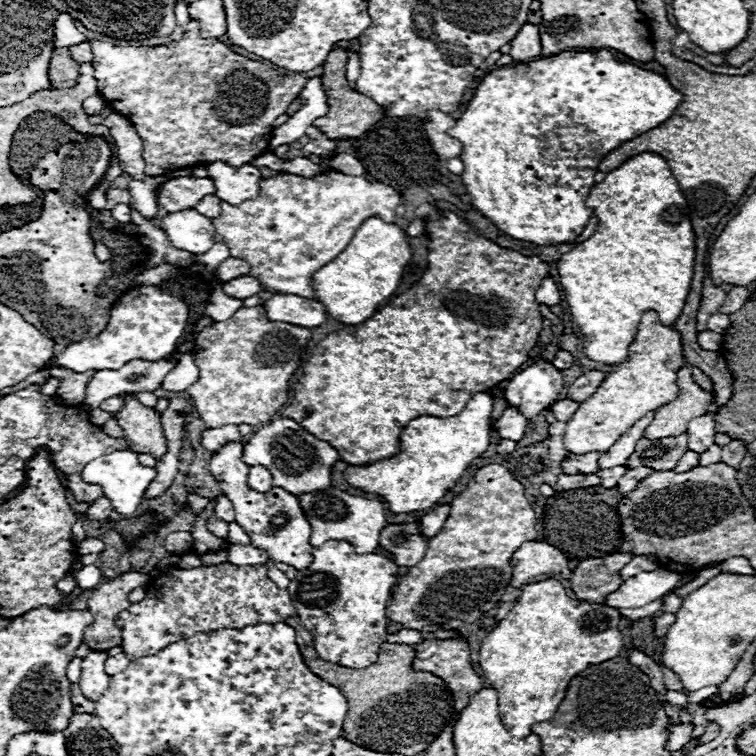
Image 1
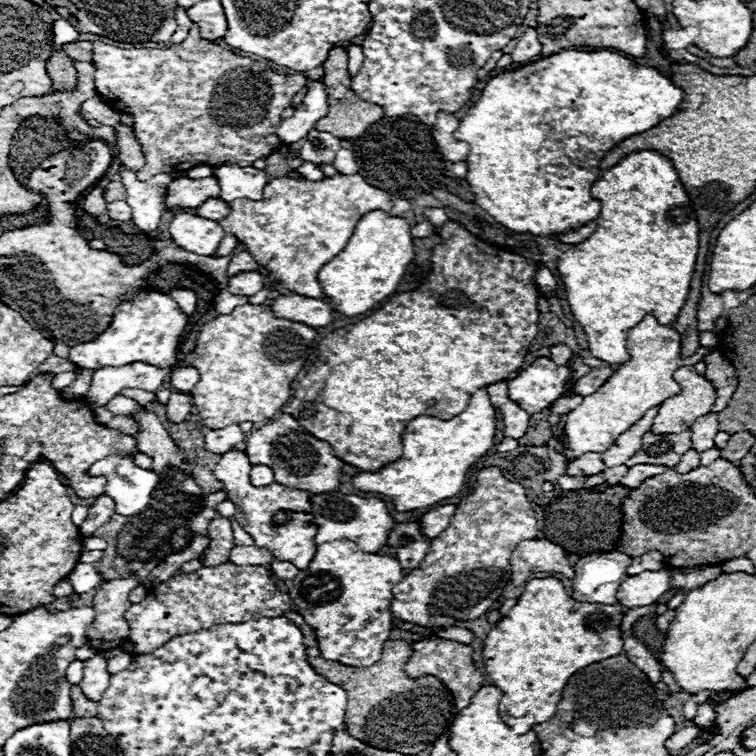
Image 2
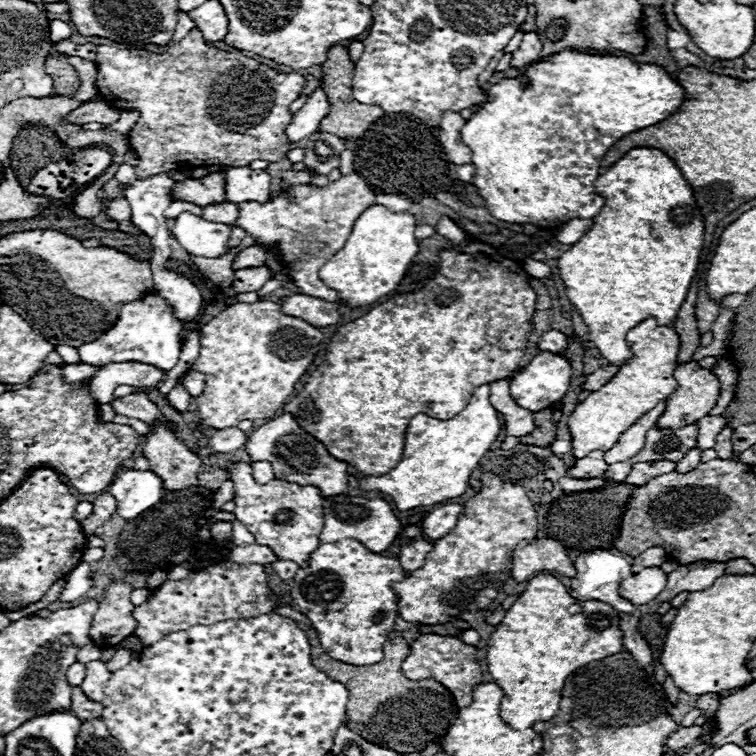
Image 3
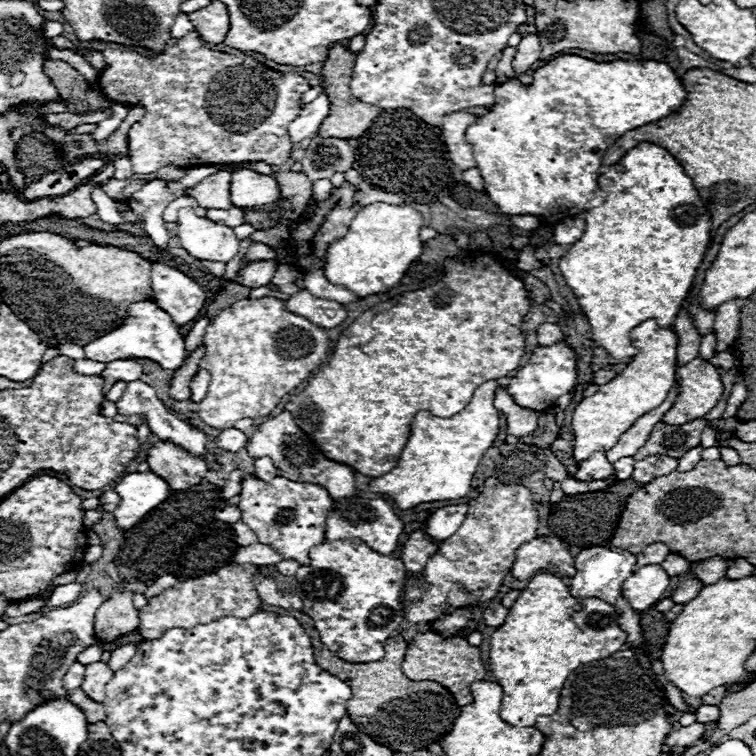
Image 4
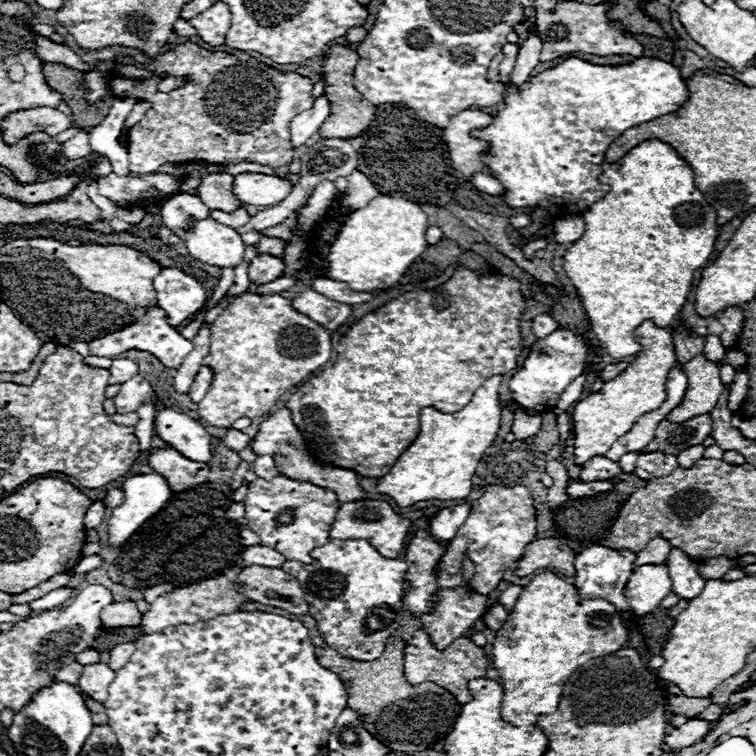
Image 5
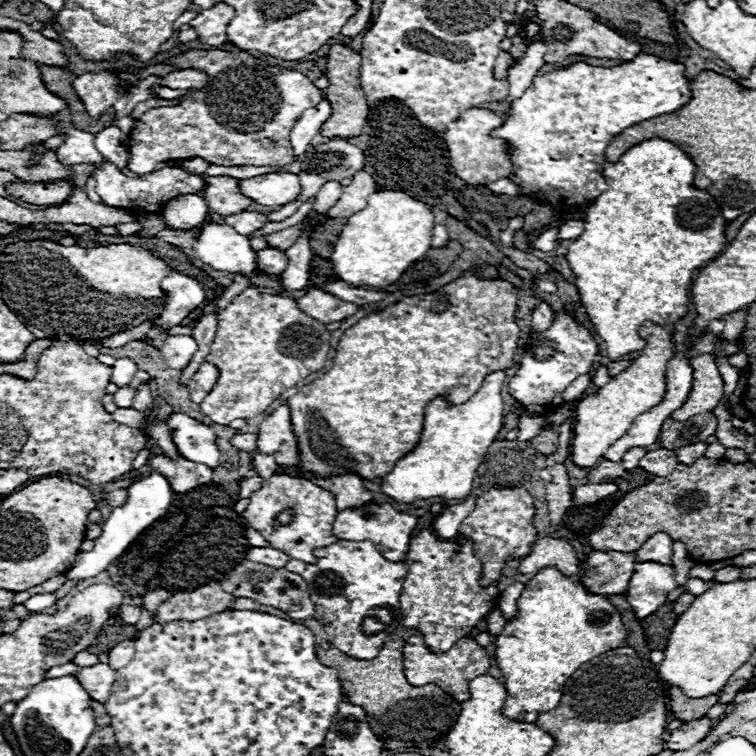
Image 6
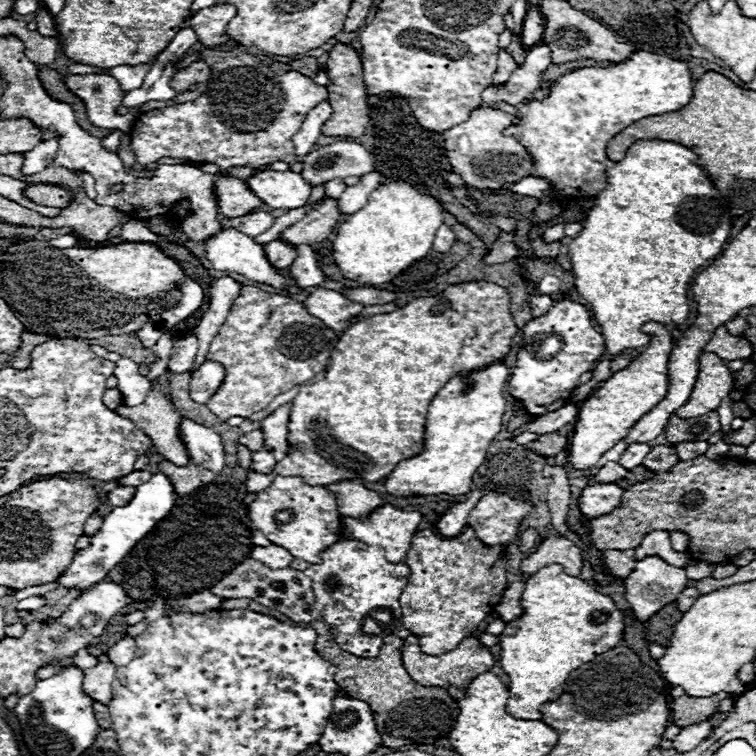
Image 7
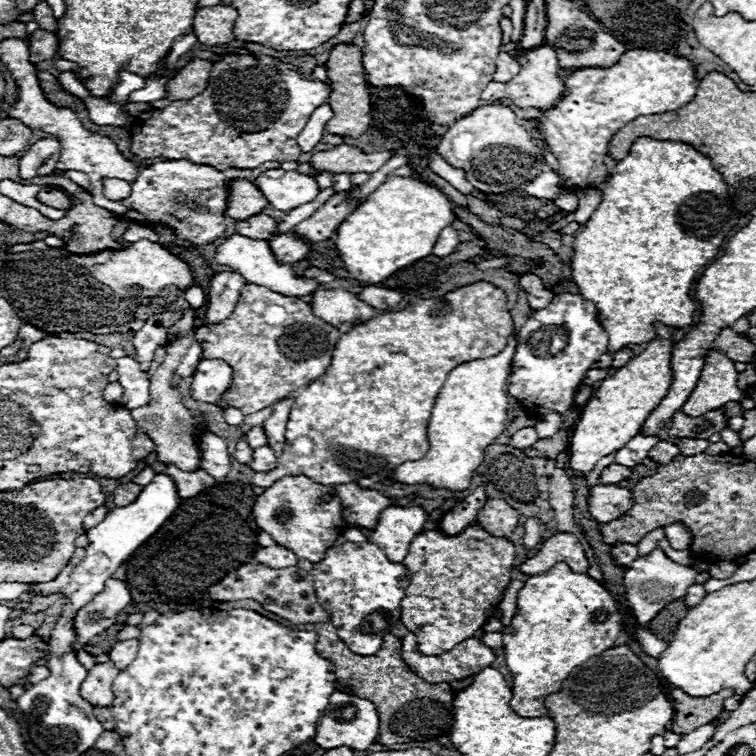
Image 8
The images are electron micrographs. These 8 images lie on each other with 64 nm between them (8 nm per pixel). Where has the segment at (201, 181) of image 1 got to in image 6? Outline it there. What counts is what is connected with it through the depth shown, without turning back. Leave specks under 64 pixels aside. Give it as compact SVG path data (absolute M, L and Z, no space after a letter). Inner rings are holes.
M206 176L208 188L204 188L204 200L210 206L210 212L220 216L230 216L246 210L252 200L238 192L238 180L230 176Z

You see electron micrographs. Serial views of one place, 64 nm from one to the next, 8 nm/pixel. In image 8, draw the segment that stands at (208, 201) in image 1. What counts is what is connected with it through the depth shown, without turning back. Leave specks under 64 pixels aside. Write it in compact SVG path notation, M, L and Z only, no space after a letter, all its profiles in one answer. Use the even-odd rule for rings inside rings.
M256 214L256 216L250 216L248 220L236 220L234 226L236 226L236 232L252 240L270 240L276 228L276 220L268 214Z

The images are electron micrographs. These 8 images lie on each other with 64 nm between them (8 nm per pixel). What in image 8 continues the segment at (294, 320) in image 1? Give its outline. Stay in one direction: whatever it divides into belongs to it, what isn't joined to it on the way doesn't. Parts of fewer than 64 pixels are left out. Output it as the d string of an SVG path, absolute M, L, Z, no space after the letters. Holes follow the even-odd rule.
M316 290L310 302L312 312L326 320L328 324L334 324L340 332L348 332L354 324L362 324L376 316L378 312L356 298L356 294L346 290Z

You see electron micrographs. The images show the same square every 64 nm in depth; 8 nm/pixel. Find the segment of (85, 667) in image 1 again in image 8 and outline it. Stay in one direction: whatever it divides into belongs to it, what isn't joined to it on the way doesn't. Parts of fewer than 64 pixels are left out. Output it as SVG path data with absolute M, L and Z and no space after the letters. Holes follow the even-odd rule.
M112 662L96 664L88 670L88 676L80 688L80 694L94 706L110 706L112 696L112 682L118 676L118 668Z

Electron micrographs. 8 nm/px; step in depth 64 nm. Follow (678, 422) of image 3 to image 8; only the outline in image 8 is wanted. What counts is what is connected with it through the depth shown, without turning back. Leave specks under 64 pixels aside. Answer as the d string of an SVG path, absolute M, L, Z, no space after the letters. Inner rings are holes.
M712 350L708 360L704 360L704 372L700 374L700 384L692 390L692 396L684 404L682 412L686 416L702 416L710 410L722 408L726 402L740 402L744 392L736 386L738 372L734 362L724 354Z

